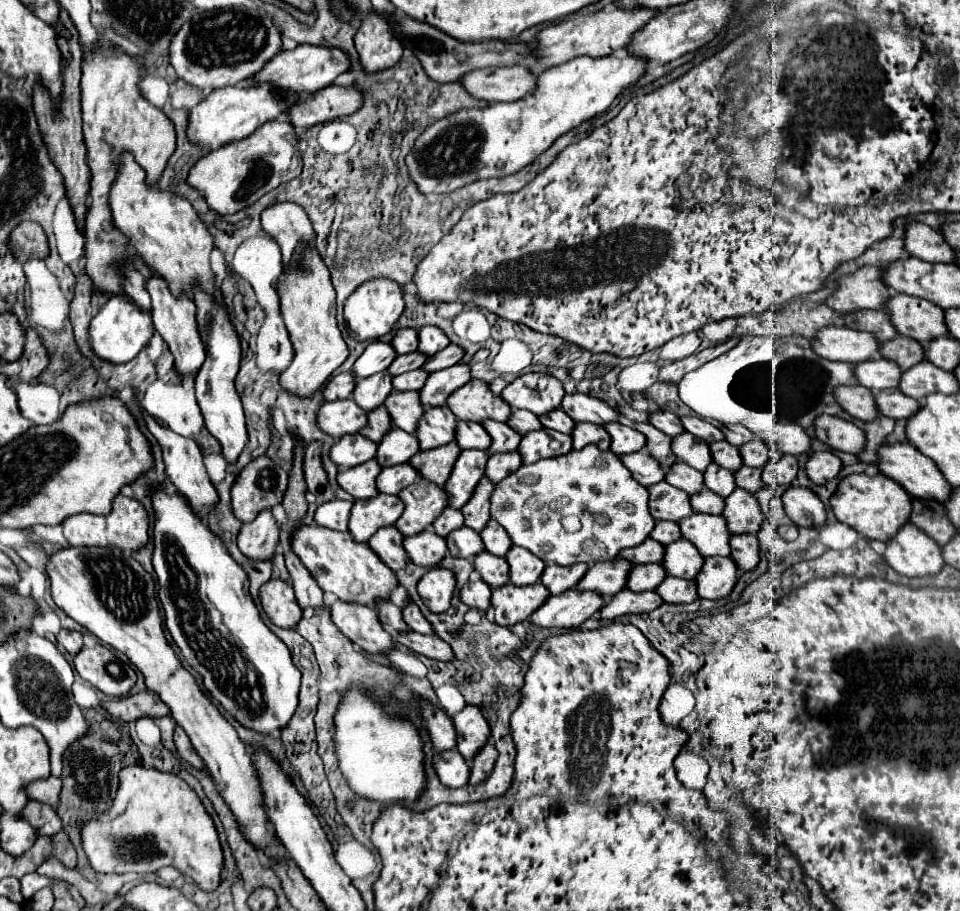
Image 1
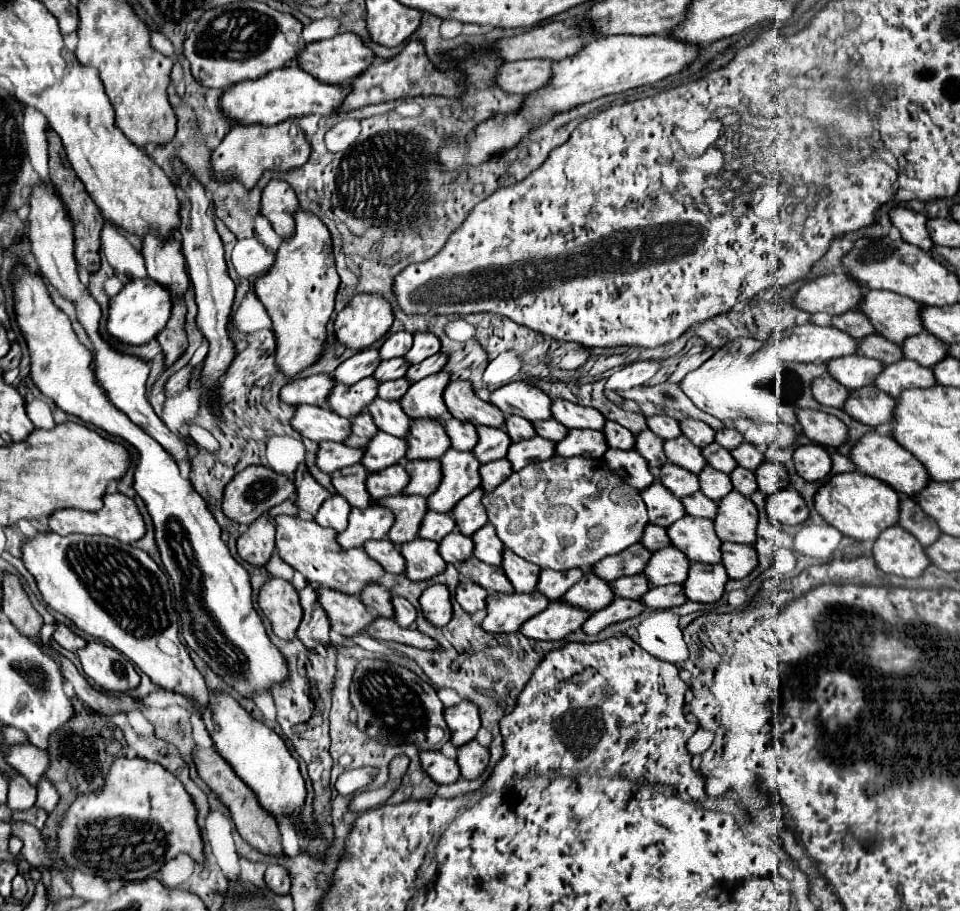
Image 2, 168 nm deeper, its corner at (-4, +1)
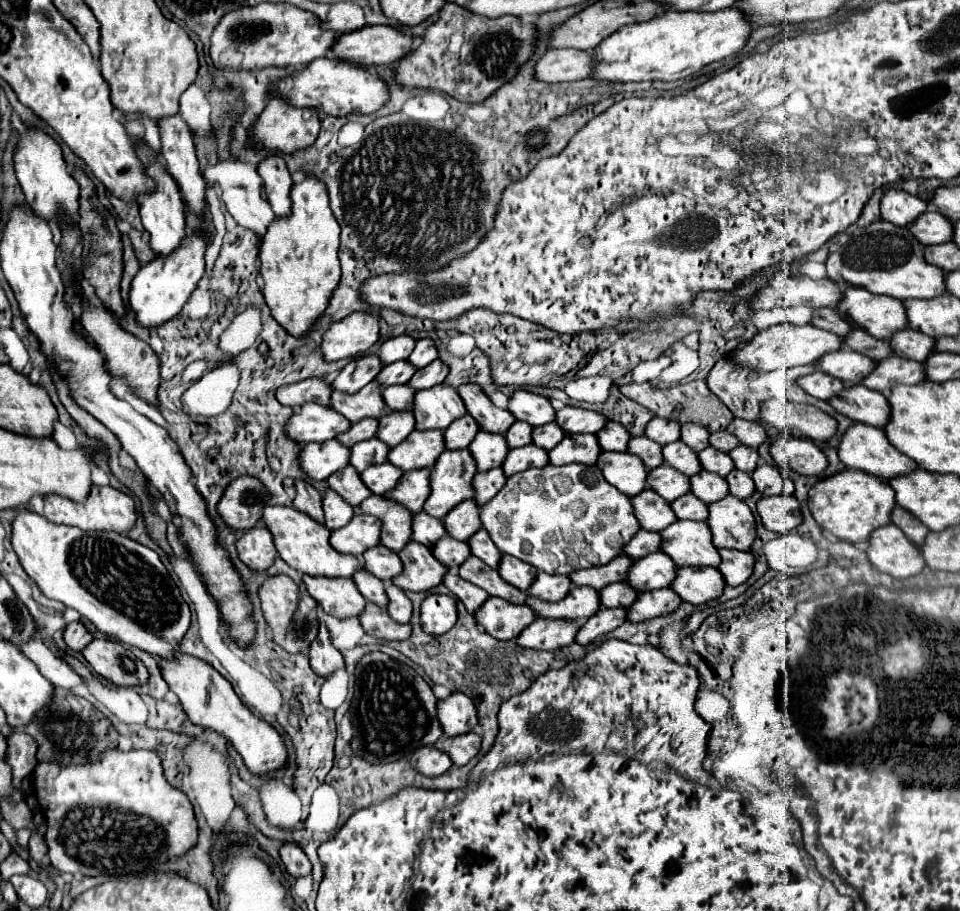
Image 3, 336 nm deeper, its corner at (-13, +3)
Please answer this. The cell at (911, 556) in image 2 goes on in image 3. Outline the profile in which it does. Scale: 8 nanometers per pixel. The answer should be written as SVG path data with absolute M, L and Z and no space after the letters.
M892 523L872 531L872 537L868 537L866 555L872 567L894 579L918 575L926 565L918 547Z

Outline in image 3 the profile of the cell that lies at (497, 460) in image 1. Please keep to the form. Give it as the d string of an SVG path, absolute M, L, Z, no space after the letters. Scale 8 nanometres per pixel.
M500 467L492 469L492 471L484 471L484 473L476 473L472 479L472 487L474 487L474 501L478 507L482 507L488 499L492 499L500 487L506 483L506 477L502 473Z

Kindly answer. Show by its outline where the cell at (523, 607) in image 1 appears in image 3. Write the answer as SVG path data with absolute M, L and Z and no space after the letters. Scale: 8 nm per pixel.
M488 597L474 613L474 619L494 639L510 641L516 639L520 631L536 619L536 615L526 605L512 605L504 599Z

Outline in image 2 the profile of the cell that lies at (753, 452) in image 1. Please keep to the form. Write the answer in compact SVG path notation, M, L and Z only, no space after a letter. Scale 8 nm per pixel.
M747 441L741 443L739 447L735 447L735 449L731 451L731 455L739 461L741 467L751 469L751 471L759 469L759 465L765 461L765 453L763 453L759 447L755 447L755 445L747 443Z

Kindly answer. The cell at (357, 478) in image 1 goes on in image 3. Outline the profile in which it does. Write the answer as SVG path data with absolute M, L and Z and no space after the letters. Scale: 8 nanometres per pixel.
M350 465L332 473L328 477L328 485L332 491L336 491L346 503L350 503L354 509L364 501L368 499L372 493L368 491L368 487L362 483L360 479L360 473L356 469L352 469Z

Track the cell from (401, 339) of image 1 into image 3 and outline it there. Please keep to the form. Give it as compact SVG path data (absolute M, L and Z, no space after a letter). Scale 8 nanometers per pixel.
M398 335L398 337L390 337L388 341L382 341L380 345L380 361L384 365L388 363L394 363L394 361L402 361L402 359L408 359L408 355L412 353L414 349L414 339L410 335Z

